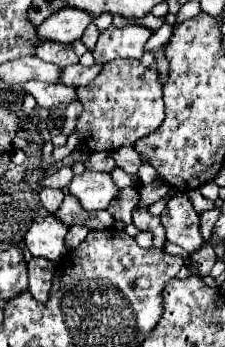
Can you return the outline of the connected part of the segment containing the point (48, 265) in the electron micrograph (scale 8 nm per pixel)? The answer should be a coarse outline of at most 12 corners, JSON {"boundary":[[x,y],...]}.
{"boundary":[[28,262],[28,290],[38,302],[48,300],[54,262]]}

